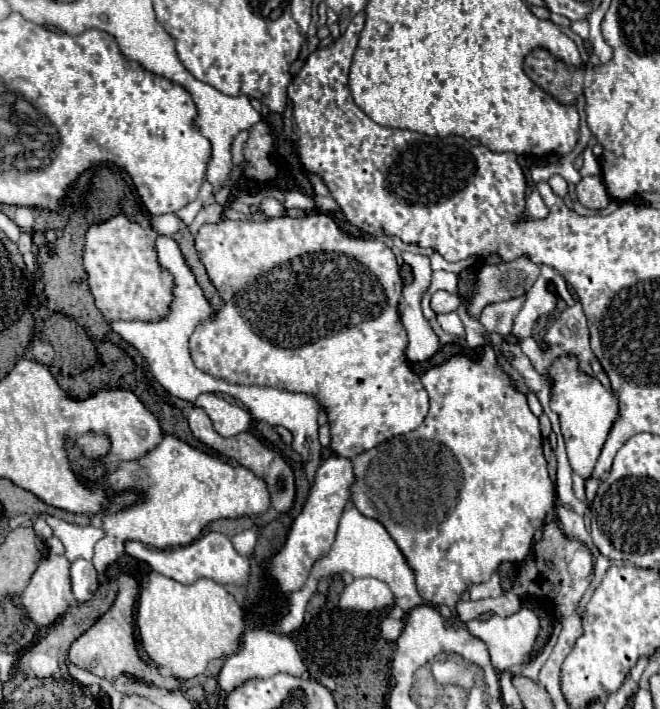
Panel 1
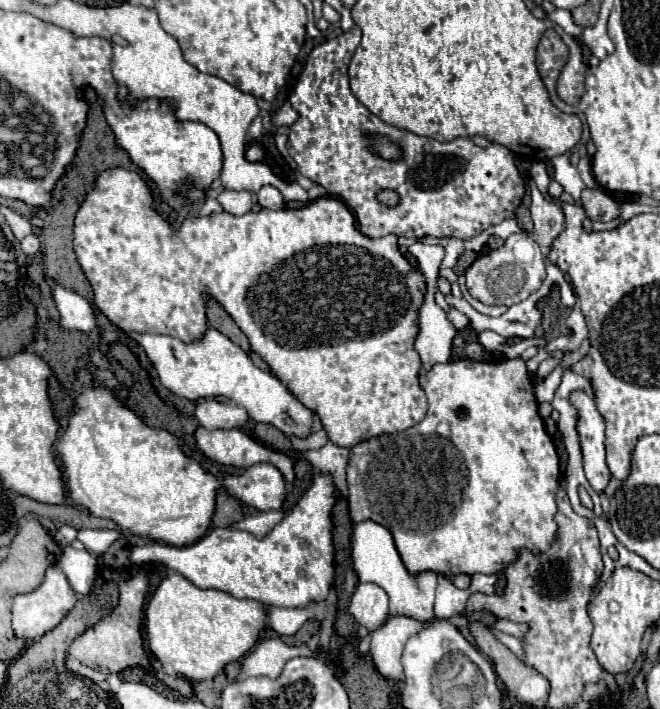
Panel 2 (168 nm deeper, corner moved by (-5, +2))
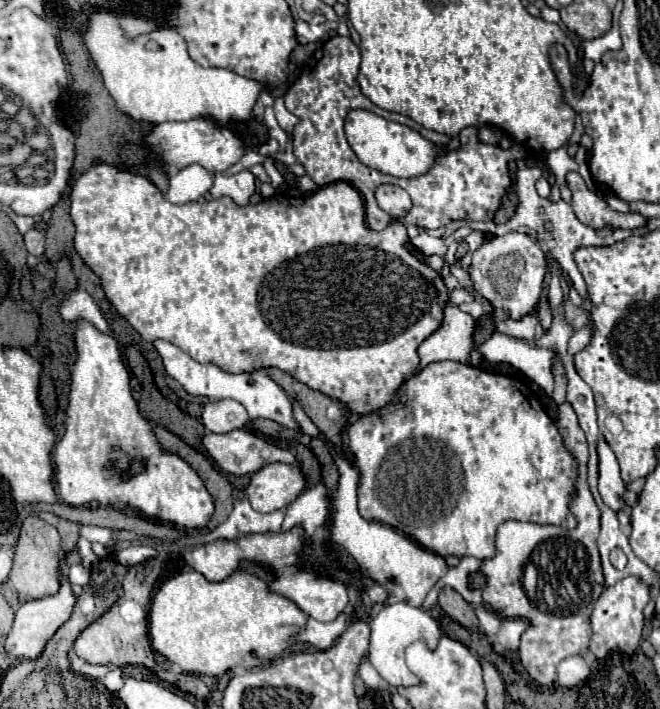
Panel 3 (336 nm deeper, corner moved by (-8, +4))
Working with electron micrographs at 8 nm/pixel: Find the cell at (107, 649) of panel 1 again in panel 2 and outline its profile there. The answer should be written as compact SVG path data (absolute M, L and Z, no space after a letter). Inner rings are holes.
M135 572L133 576L119 580L119 604L117 608L99 620L95 626L85 630L71 646L69 646L69 656L77 658L85 666L93 670L103 670L103 672L121 672L129 666L143 666L151 668L149 658L143 648L143 636L141 636L141 616L143 616L143 604L145 604L145 592L149 588L149 580L143 572Z

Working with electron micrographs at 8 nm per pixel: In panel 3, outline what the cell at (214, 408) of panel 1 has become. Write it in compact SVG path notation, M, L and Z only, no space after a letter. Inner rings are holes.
M216 400L204 406L202 422L210 432L228 432L244 428L248 422L248 414L236 400Z

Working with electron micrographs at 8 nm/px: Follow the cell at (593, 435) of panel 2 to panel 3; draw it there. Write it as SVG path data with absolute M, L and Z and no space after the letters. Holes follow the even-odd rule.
M604 438L598 440L598 492L606 506L610 506L614 512L624 508L624 502L620 500L624 494L624 480L620 478L620 468L616 462L614 452L606 444Z

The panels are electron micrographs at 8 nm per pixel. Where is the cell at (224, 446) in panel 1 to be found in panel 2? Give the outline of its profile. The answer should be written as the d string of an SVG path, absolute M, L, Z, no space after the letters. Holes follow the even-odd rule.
M199 426L195 438L203 454L217 464L247 469L259 462L269 462L281 470L287 482L293 482L295 478L293 462L287 454L259 444L241 430L205 430Z

